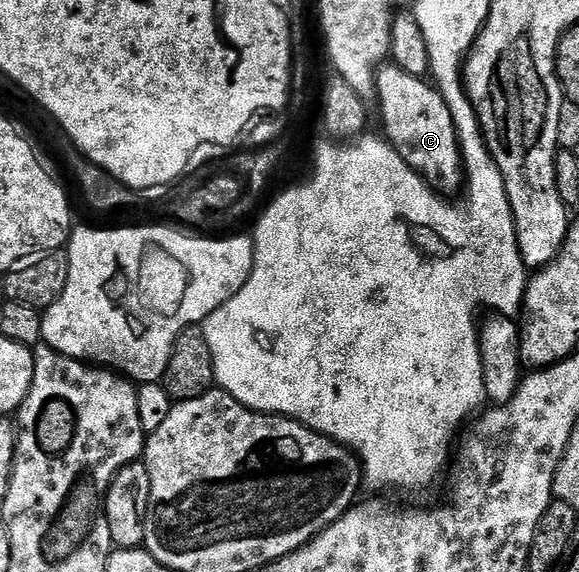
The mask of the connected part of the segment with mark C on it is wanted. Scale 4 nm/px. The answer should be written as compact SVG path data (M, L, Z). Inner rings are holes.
M393 63L383 64L376 78L376 102L382 108L382 125L386 128L385 140L393 145L398 154L407 163L426 178L433 189L443 195L454 195L463 188L464 166L462 164L462 147L458 144L458 132L452 119L452 111L448 103L429 80L408 75L399 65Z

